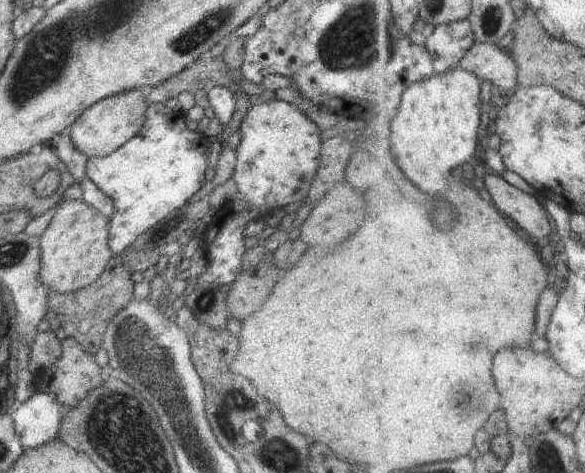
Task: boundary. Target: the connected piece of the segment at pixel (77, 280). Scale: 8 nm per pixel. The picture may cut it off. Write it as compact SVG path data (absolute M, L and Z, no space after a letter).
M82 199L62 201L40 237L41 271L46 287L58 294L87 288L103 274L113 255L109 249L107 218Z

